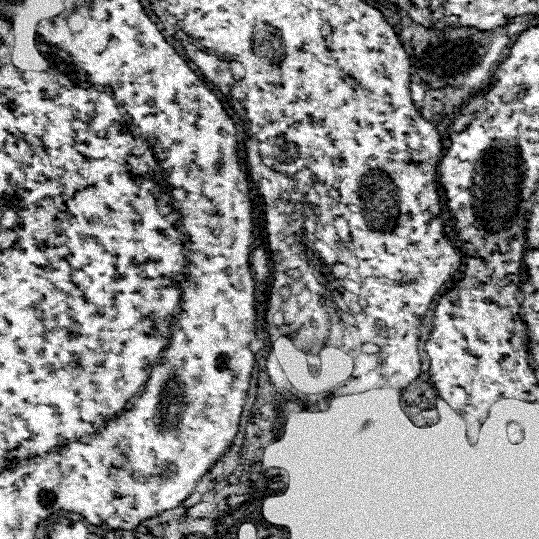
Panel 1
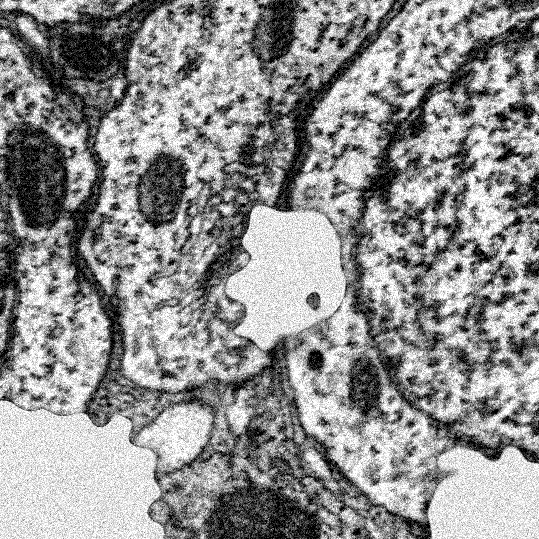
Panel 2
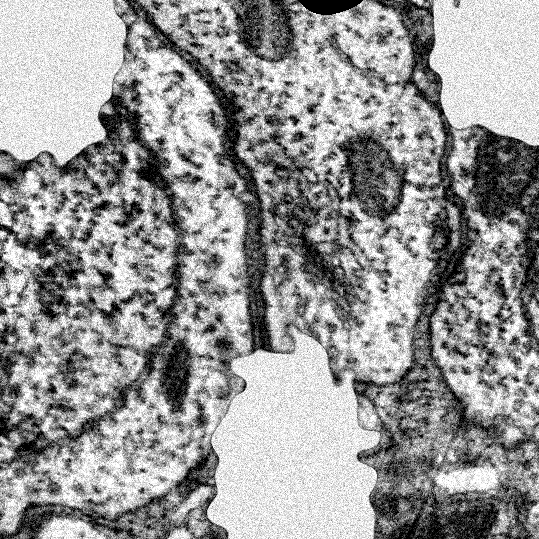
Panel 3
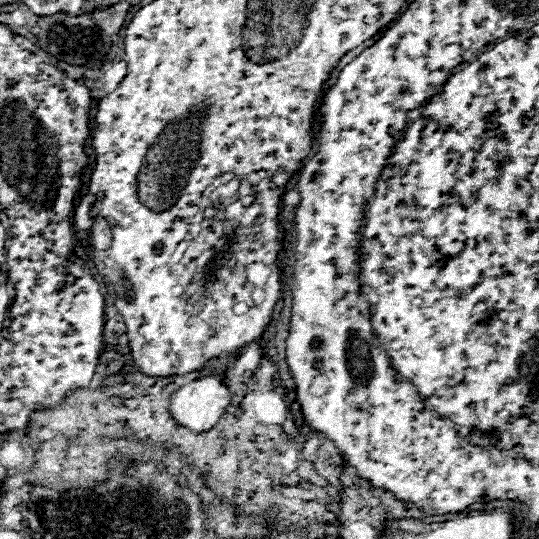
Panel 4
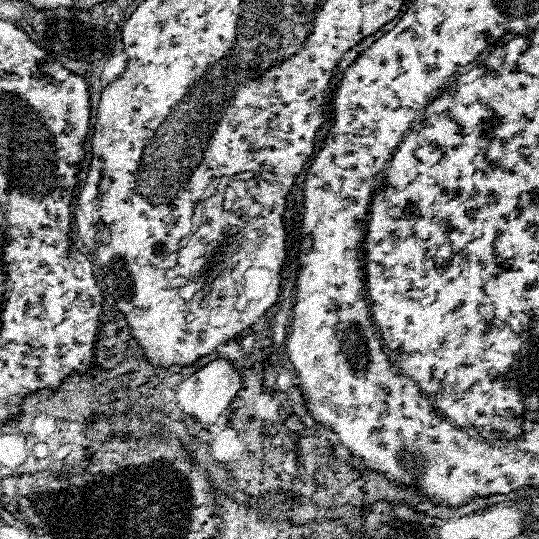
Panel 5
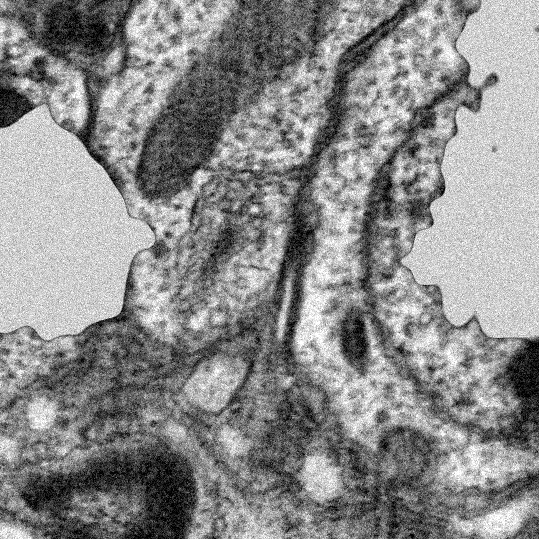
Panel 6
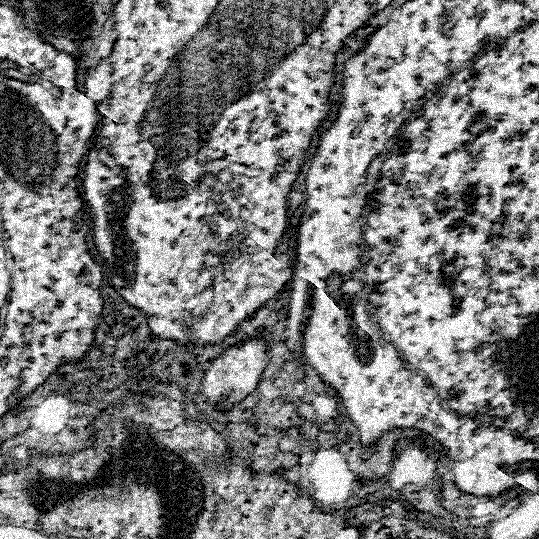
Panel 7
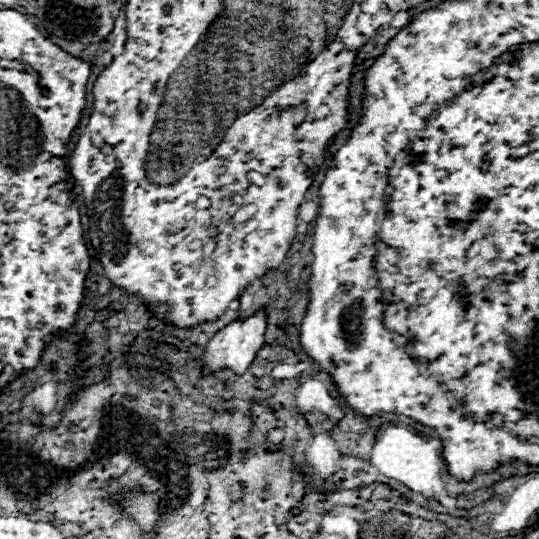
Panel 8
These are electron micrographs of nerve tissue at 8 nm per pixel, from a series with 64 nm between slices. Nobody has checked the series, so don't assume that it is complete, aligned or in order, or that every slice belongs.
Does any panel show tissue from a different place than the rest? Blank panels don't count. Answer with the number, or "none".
none

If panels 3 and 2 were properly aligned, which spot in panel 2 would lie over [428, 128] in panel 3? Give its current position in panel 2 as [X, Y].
[110, 128]

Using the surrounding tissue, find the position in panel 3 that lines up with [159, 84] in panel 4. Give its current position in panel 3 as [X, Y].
[379, 84]

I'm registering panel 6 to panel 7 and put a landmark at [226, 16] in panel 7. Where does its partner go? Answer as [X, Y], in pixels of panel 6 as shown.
[236, 24]

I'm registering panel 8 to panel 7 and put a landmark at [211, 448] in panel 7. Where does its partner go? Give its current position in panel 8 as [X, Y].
[201, 440]

